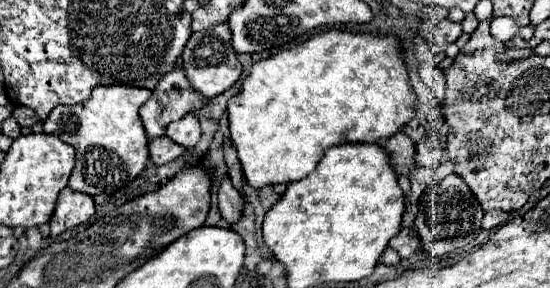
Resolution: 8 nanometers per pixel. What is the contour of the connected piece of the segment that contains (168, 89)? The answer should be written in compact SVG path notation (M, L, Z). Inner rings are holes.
M177 66L161 78L159 86L153 90L153 96L139 108L147 138L153 140L165 136L169 122L175 122L189 112L197 112L205 100L205 96L195 94L183 74L183 68Z

